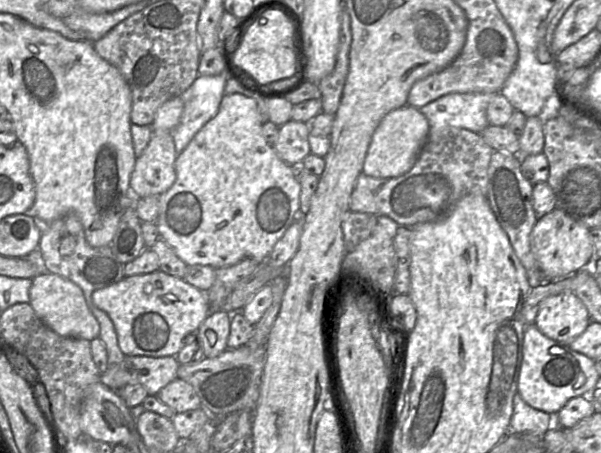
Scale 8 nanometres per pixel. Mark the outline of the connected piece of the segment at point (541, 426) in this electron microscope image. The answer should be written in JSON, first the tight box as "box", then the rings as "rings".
{"box":[510,392,550,435],"rings":[[[517,392],[513,398],[510,430],[544,435],[549,429],[550,414],[528,405]]]}

